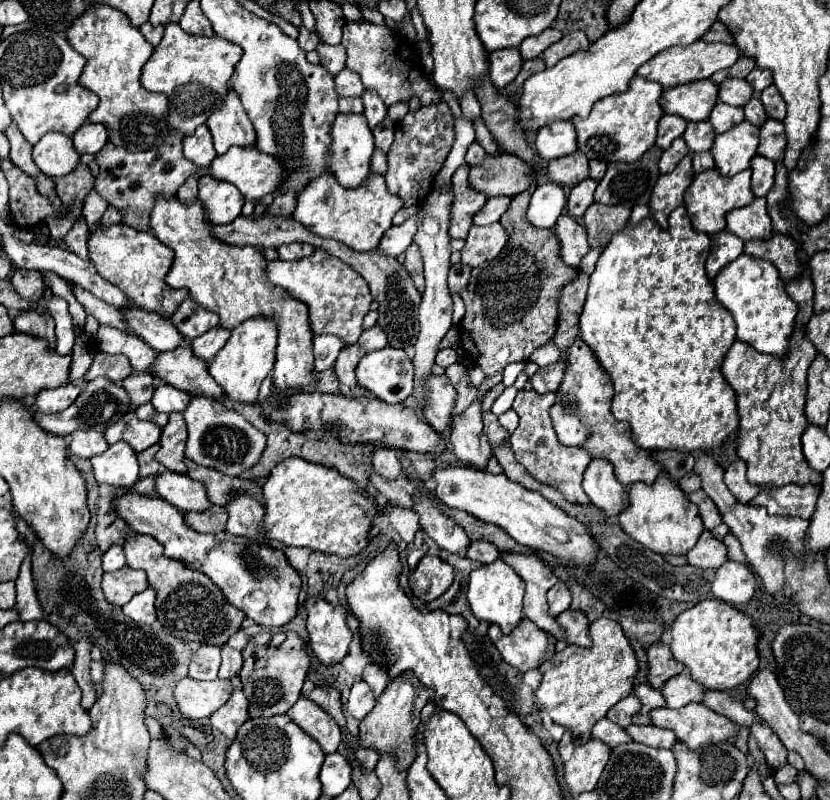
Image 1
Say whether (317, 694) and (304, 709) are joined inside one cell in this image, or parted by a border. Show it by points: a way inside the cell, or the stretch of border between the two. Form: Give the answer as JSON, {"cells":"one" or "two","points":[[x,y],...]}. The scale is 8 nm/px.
{"cells":"two","points":[[307,697],[322,707],[341,727],[344,733]]}

